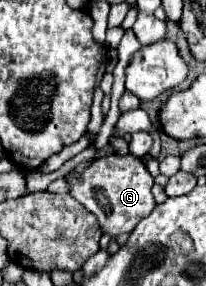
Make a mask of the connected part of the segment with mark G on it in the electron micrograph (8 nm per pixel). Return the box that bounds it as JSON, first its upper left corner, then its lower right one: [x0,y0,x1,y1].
[66,153,156,237]

